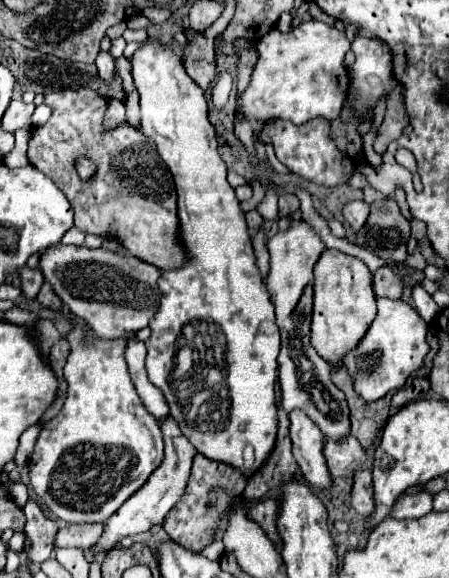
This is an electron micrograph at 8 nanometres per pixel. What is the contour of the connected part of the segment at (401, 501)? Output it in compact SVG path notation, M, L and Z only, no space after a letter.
M421 490L411 496L399 496L391 508L391 518L421 518L431 510L431 494L427 490Z

